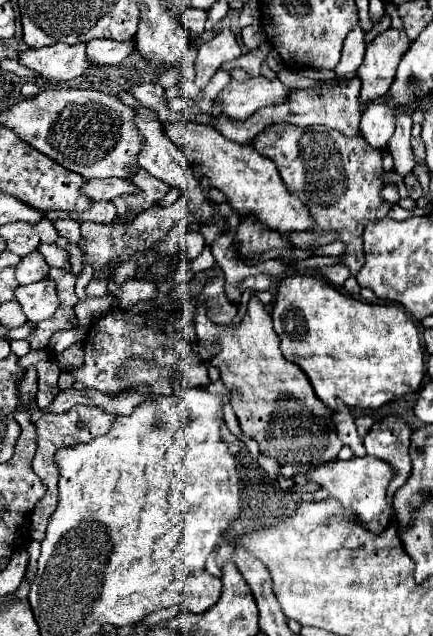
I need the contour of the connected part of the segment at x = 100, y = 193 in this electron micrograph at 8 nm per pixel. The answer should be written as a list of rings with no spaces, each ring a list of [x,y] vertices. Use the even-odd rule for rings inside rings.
[[[103,178],[103,180],[87,180],[87,184],[83,186],[83,194],[87,194],[93,202],[99,200],[111,200],[115,196],[121,194],[137,194],[139,188],[135,188],[131,182],[127,180],[119,180],[119,178]]]

